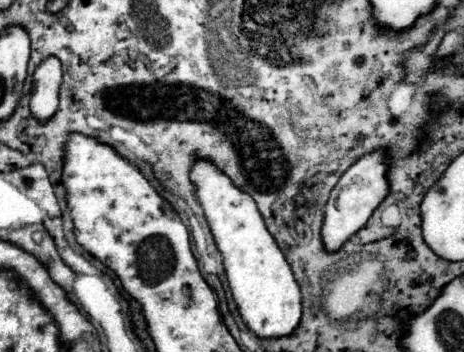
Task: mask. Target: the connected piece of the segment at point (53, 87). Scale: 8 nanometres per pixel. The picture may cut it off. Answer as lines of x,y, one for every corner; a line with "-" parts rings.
47,58
33,74
33,90
29,100
29,110
33,118
45,124
59,106
59,86
61,86
61,62
57,58

